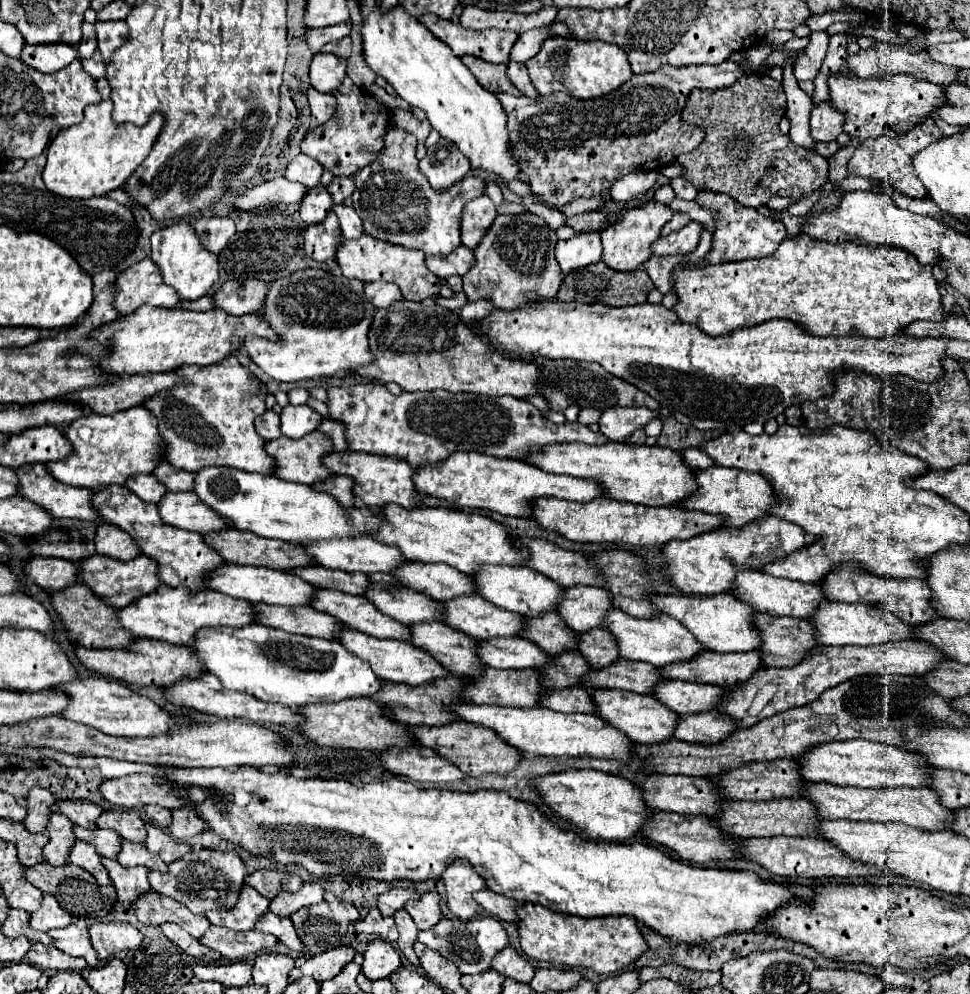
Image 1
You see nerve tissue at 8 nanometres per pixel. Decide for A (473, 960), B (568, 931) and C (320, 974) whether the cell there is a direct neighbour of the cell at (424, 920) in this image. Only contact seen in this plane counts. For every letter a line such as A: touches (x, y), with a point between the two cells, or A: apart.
A: touches (431, 926)
B: apart
C: apart

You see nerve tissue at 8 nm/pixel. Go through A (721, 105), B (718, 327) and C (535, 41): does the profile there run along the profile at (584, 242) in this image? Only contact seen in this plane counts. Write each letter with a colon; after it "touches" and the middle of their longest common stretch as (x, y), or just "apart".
A: apart
B: apart
C: apart

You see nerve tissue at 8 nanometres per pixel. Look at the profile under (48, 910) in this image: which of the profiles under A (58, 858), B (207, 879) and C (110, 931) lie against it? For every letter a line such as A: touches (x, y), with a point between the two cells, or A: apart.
A: apart
B: apart
C: apart

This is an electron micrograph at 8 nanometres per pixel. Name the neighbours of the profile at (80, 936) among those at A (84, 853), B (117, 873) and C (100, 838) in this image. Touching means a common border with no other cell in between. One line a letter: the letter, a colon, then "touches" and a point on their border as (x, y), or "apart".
A: apart
B: apart
C: apart

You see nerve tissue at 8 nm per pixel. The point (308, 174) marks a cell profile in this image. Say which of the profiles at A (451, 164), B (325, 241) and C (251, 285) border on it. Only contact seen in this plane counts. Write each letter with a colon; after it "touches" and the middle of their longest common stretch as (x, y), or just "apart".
A: apart
B: apart
C: apart

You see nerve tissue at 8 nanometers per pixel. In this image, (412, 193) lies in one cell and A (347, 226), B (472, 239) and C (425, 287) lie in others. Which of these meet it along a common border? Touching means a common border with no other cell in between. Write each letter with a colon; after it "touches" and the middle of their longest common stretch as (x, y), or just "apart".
A: touches (359, 217)
B: touches (461, 216)
C: touches (395, 244)

